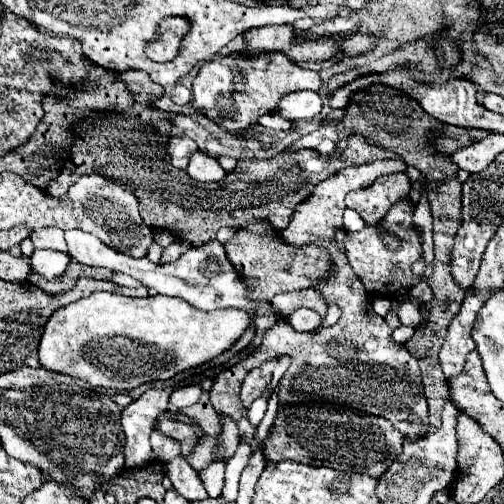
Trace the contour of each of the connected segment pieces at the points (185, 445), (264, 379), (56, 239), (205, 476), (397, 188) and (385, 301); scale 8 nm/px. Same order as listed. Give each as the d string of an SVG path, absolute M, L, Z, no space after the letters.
M159 415L155 419L155 429L163 431L163 435L167 435L171 439L177 439L185 453L189 453L201 437L201 431L197 427L187 425L183 421L177 421L177 419L169 419L167 415Z
M269 361L261 367L255 367L247 377L245 377L245 383L243 383L243 389L241 389L241 401L245 407L249 407L253 403L253 399L257 399L259 395L263 395L265 387L269 385L271 381L271 373L273 373L273 367L275 363Z
M57 227L49 229L35 229L31 233L31 241L37 249L53 249L53 251L67 251L67 243L63 239L63 231Z
M215 461L209 467L205 467L203 471L199 471L199 477L203 479L209 497L219 497L221 495L223 473L225 473L225 463L223 461Z
M405 173L379 177L370 187L347 194L345 204L361 215L365 225L377 227L393 203L407 197L411 183Z
M379 295L374 296L373 298L378 298L372 300L371 305L373 307L373 310L375 311L375 313L377 313L377 315L385 318L385 316L391 308L391 300L387 297Z

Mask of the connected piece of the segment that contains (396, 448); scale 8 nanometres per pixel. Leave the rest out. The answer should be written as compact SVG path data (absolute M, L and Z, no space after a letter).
M295 405L277 413L265 449L267 459L273 461L327 465L337 471L359 471L379 479L379 475L383 475L383 471L387 471L387 467L399 457L403 443L405 435L383 417L351 411L317 411L309 405Z

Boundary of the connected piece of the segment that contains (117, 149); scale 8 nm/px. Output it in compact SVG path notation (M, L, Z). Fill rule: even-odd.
M145 71L115 73L127 91L133 95L135 105L131 109L99 111L89 119L73 123L73 147L69 147L69 161L63 171L51 179L47 193L63 199L69 185L83 175L103 175L113 183L127 187L137 199L143 223L149 229L167 229L177 239L189 241L193 247L201 247L215 239L221 227L245 227L255 219L267 219L275 229L283 231L295 207L311 195L317 183L339 173L351 165L363 165L377 159L403 159L401 155L383 147L367 143L363 135L349 135L335 143L335 149L321 155L313 149L285 151L273 159L241 159L233 173L227 173L219 183L201 183L187 175L187 171L171 167L165 145L171 139L173 119L163 117L153 103L165 95L165 89L151 81Z

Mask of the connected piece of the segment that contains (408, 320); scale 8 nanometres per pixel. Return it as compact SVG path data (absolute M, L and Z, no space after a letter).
M405 299L399 307L397 307L397 315L401 325L409 325L409 327L417 327L421 321L421 313L417 309L417 305L413 305L409 299Z

